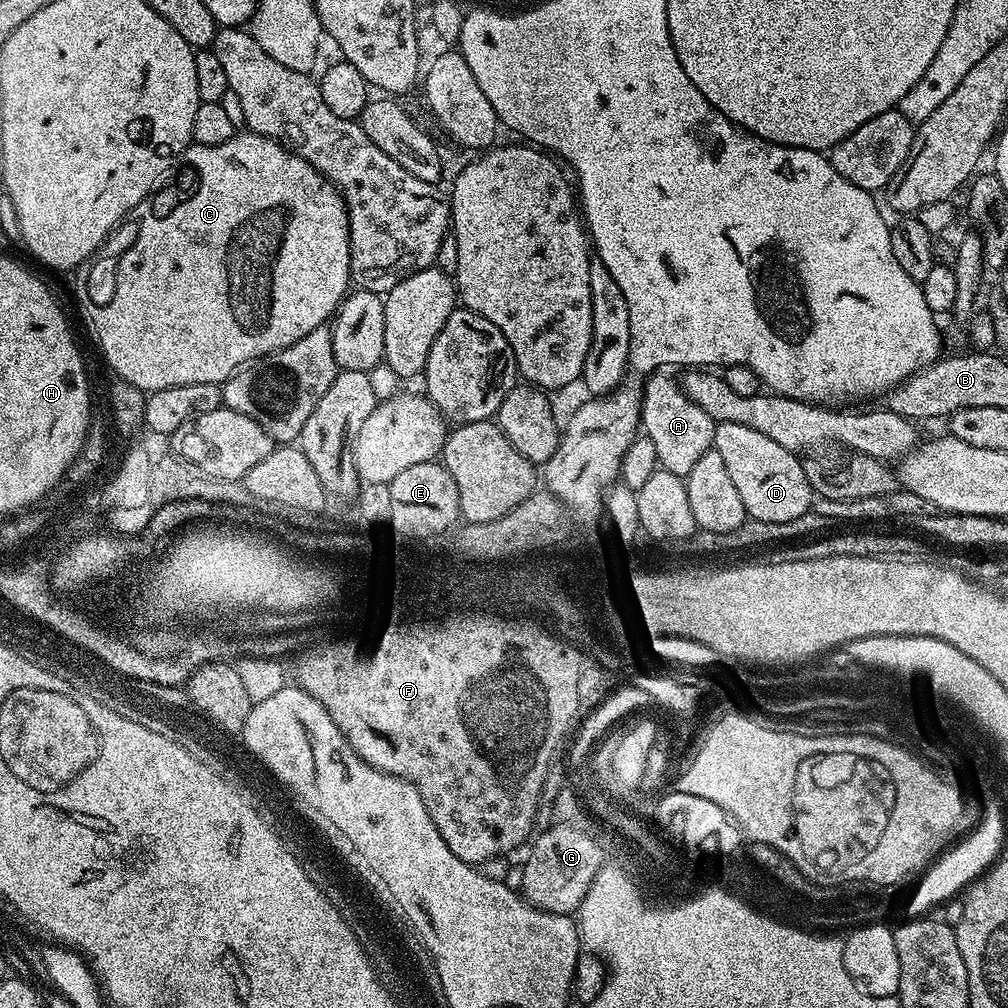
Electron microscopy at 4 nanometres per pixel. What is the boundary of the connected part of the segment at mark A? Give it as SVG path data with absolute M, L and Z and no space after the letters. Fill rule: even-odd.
M652 374L647 377L648 381L642 384L642 399L640 401L640 423L642 425L643 435L654 442L654 450L659 467L666 472L673 472L674 475L681 478L687 477L690 470L694 470L694 462L702 458L712 447L716 438L717 421L710 418L702 406L698 406L687 394L679 383L676 384L668 377L668 374Z

